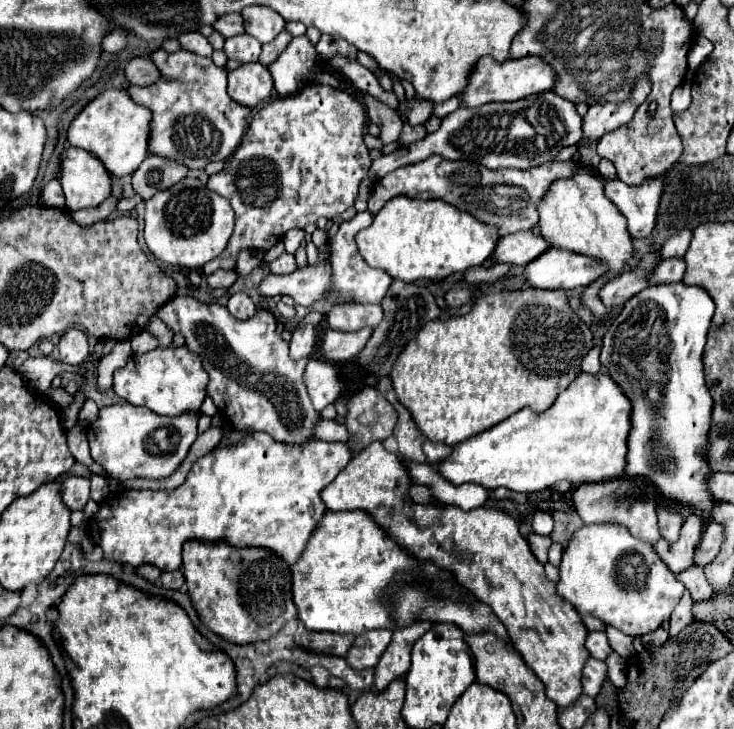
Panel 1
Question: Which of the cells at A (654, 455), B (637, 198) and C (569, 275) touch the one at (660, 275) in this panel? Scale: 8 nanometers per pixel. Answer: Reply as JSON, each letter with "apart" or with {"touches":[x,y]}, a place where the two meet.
{"A":{"touches":[665,283]},"B":"apart","C":"apart"}

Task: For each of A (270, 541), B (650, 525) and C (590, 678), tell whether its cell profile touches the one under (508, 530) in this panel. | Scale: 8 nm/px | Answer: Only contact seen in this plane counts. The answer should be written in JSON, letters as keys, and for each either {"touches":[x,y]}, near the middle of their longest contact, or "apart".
{"A":{"touches":[331,481]},"B":"apart","C":{"touches":[581,674]}}

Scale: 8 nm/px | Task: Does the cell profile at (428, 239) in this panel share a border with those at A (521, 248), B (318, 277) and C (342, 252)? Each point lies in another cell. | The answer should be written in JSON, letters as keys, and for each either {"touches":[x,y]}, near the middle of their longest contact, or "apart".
{"A":{"touches":[494,247]},"B":"apart","C":{"touches":[363,257]}}

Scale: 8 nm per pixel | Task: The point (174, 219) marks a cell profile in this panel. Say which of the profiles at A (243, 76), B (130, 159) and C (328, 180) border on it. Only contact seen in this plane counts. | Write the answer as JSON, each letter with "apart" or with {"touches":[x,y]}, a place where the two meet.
{"A":"apart","B":"apart","C":{"touches":[233,227]}}

